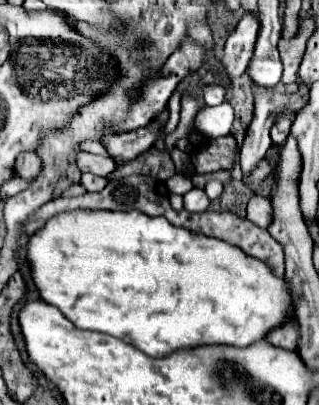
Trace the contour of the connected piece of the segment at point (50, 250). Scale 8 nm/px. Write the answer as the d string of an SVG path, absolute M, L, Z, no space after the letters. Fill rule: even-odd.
M82 209L60 213L30 237L28 261L42 299L58 307L78 329L118 337L154 359L200 345L248 347L296 317L290 283L276 277L266 263L226 241L174 229L164 217Z

